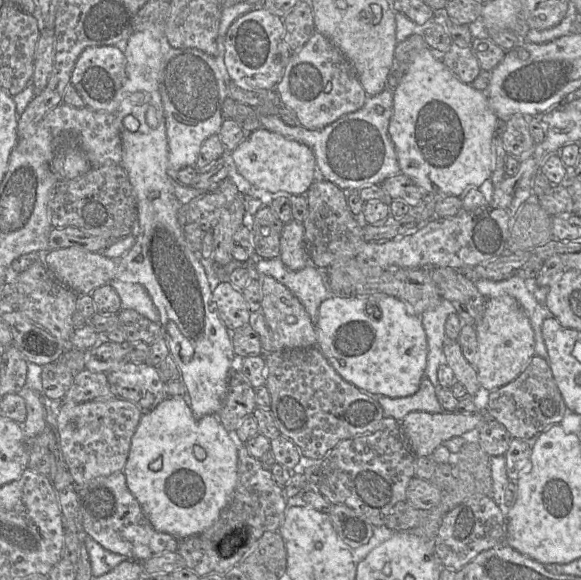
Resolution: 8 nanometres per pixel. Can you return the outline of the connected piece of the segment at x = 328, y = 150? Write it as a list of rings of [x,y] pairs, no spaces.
[[[386,87],[376,96],[368,96],[359,110],[342,116],[320,130],[308,130],[301,125],[289,126],[279,116],[259,116],[261,127],[307,145],[316,159],[317,171],[324,180],[346,192],[382,184],[400,172],[395,147],[389,136],[393,112],[394,89]]]

